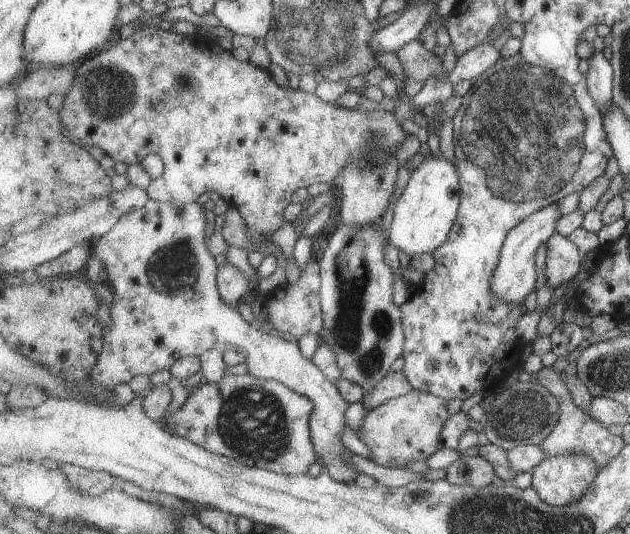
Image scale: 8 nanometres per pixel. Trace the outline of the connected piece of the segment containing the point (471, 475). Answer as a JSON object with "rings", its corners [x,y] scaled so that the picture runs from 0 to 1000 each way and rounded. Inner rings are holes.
{"rings":[[[735,852],[713,873],[706,895],[721,908],[767,914],[783,903],[786,880],[760,852],[749,856]]]}

